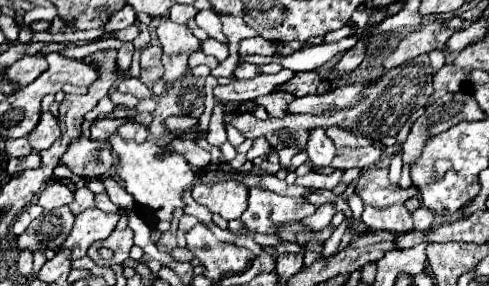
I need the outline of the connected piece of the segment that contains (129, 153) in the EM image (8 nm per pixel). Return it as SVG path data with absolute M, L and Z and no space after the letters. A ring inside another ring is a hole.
M113 133L109 139L111 149L115 151L119 163L117 163L117 177L123 181L125 191L135 197L137 203L149 207L157 219L171 221L175 209L183 209L185 203L181 199L183 189L195 179L189 163L179 155L171 153L167 157L159 157L163 147L159 147L155 141L147 139L145 143L135 143L131 139L123 139L117 133ZM157 147L157 149L153 149Z

